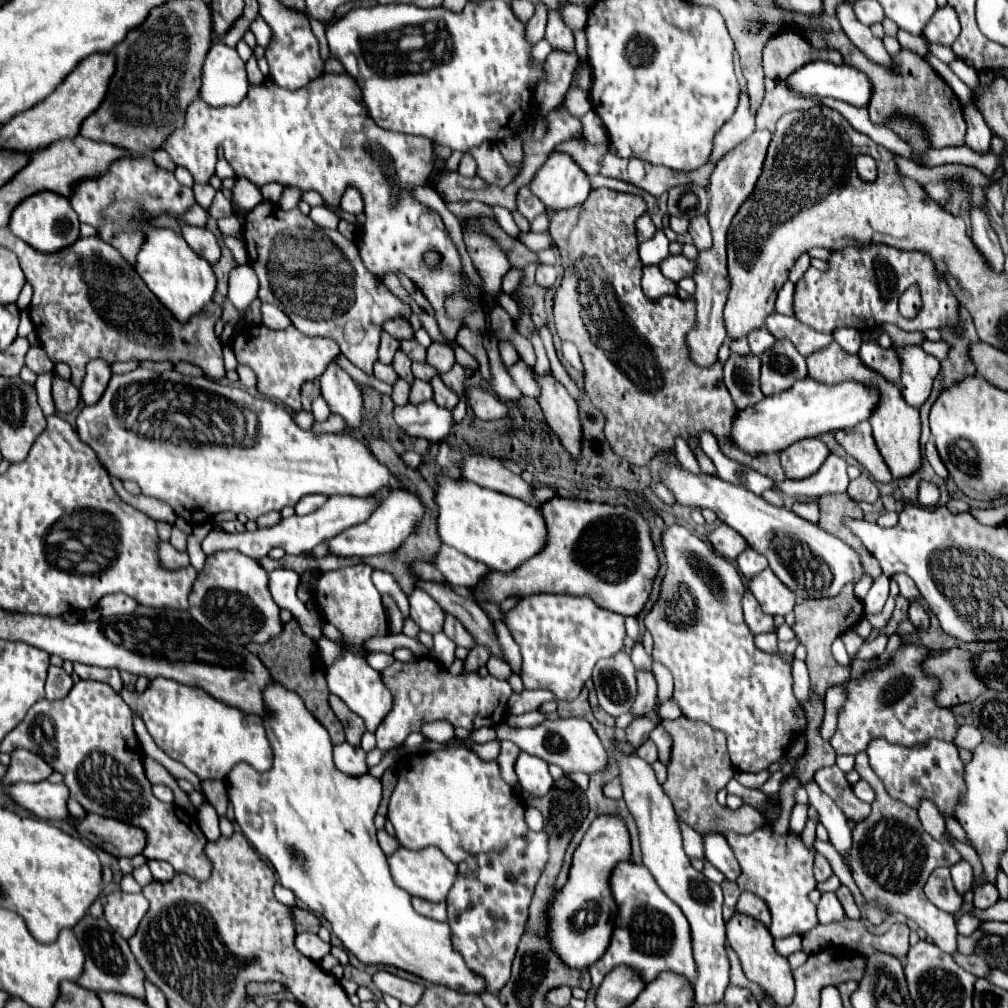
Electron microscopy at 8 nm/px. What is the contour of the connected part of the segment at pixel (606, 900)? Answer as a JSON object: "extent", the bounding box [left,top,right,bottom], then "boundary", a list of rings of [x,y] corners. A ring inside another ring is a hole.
{"extent":[549,815,631,969],"boundary":[[[621,815],[597,817],[585,833],[581,845],[573,855],[573,865],[567,885],[551,903],[549,911],[549,943],[565,965],[583,969],[603,957],[611,931],[615,929],[615,899],[611,895],[611,871],[621,861],[631,859],[631,839]]]}

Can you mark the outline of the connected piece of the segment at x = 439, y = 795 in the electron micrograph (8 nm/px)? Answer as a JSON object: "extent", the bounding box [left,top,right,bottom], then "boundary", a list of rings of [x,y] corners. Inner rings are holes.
{"extent":[389,747,527,863],"boundary":[[[449,747],[435,753],[423,753],[407,757],[397,767],[397,783],[389,801],[389,821],[395,827],[397,841],[407,849],[425,849],[429,845],[439,847],[453,863],[461,863],[469,855],[481,851],[493,851],[503,847],[513,837],[527,833],[525,805],[519,795],[509,787],[499,773],[497,761],[481,761],[473,751],[465,747]]]}

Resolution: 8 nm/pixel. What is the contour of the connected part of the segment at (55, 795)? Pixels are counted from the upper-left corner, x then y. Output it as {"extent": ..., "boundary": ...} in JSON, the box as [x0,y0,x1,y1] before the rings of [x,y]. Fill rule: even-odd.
{"extent":[5,783,69,821],"boundary":[[[17,783],[5,787],[7,793],[29,813],[37,815],[39,819],[57,819],[57,821],[67,821],[69,809],[67,809],[67,799],[69,799],[69,789],[65,783]]]}

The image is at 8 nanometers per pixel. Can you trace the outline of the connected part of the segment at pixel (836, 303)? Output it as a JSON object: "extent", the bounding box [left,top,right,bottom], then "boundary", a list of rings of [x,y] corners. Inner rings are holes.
{"extent":[793,245,963,335],"boundary":[[[889,245],[869,247],[843,247],[833,251],[827,259],[827,271],[817,271],[810,266],[801,281],[795,285],[793,315],[809,327],[831,333],[839,327],[853,327],[857,331],[871,331],[875,325],[893,323],[905,331],[927,331],[927,329],[949,329],[953,335],[963,335],[959,321],[959,301],[947,287],[947,281],[935,271],[931,259],[917,251],[899,251]],[[917,285],[923,297],[923,311],[915,319],[903,319],[897,311],[899,297],[907,287]]]}

